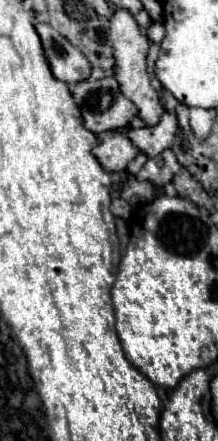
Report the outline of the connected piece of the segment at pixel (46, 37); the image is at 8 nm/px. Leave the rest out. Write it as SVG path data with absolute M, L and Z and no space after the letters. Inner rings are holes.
M36 21L34 27L36 27L36 33L40 35L50 71L58 81L72 85L90 77L90 63L80 49L76 49L66 37L62 37L48 23Z

